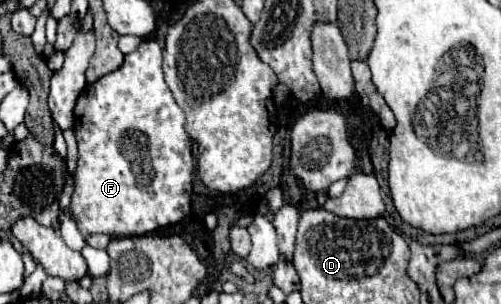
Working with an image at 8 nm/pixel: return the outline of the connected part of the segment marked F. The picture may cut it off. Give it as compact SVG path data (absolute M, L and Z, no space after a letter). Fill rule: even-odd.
M144 40L132 54L126 56L124 64L108 74L102 76L98 82L88 84L74 108L74 132L76 132L76 140L78 140L78 166L74 172L74 192L72 192L72 216L74 222L78 224L78 230L84 238L92 236L92 234L108 234L108 236L142 236L148 234L156 228L168 226L168 224L176 224L178 220L182 220L188 210L190 210L190 194L192 194L192 174L194 174L194 158L192 158L192 148L190 148L190 136L184 130L184 112L182 108L174 102L174 96L168 88L168 84L164 82L164 74L162 74L162 48L158 46L156 40Z

